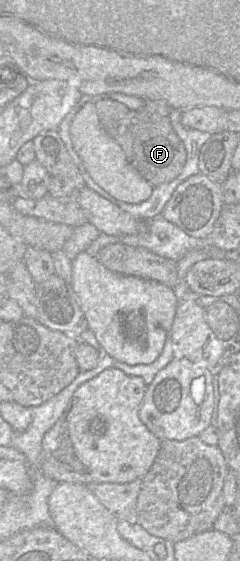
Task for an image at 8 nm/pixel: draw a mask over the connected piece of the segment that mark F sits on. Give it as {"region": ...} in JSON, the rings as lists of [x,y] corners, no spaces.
{"region":[[[110,98],[98,101],[95,106],[101,126],[122,147],[130,165],[153,187],[169,183],[179,176],[187,160],[187,151],[172,126],[170,113],[173,109],[165,101],[145,100],[143,107],[139,110],[131,110]]]}

